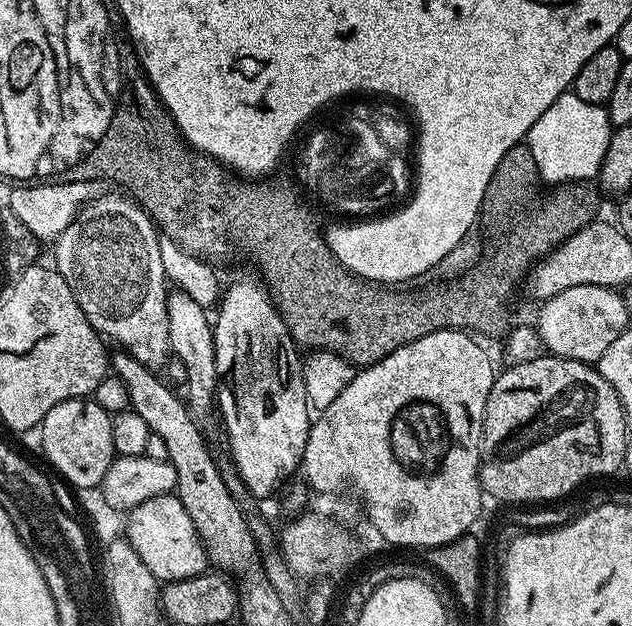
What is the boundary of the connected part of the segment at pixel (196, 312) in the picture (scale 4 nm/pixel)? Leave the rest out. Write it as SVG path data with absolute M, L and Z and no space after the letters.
M180 289L174 290L168 296L166 311L170 331L170 352L176 359L183 361L183 365L187 365L187 381L184 386L189 390L188 402L198 416L205 415L209 410L214 410L218 380L210 316L208 319L205 316L208 315L206 308L201 307Z

